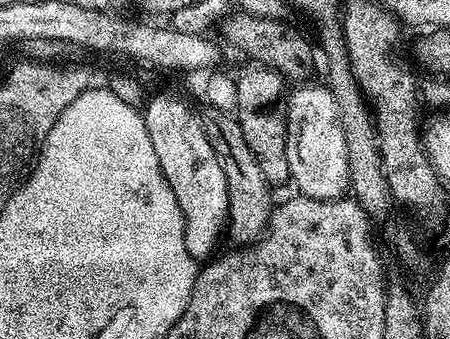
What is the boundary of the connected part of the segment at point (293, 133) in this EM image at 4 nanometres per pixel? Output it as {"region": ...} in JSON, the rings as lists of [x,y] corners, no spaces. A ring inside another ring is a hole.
{"region":[[[304,82],[286,100],[285,126],[289,132],[287,137],[287,156],[291,170],[290,182],[299,186],[298,194],[308,199],[341,199],[348,194],[349,181],[349,153],[345,149],[345,129],[339,115],[339,105],[333,93],[322,83]]]}

